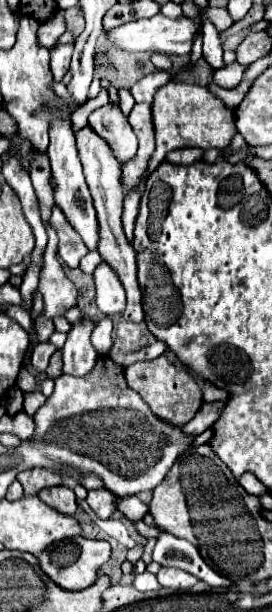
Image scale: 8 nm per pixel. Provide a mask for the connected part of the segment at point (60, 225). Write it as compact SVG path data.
M53 207L53 215L51 215L51 225L59 235L59 257L71 267L77 269L79 261L83 255L87 255L87 247L83 245L83 241L79 239L79 235L73 231L73 227L67 223L65 215L59 211L59 207Z

